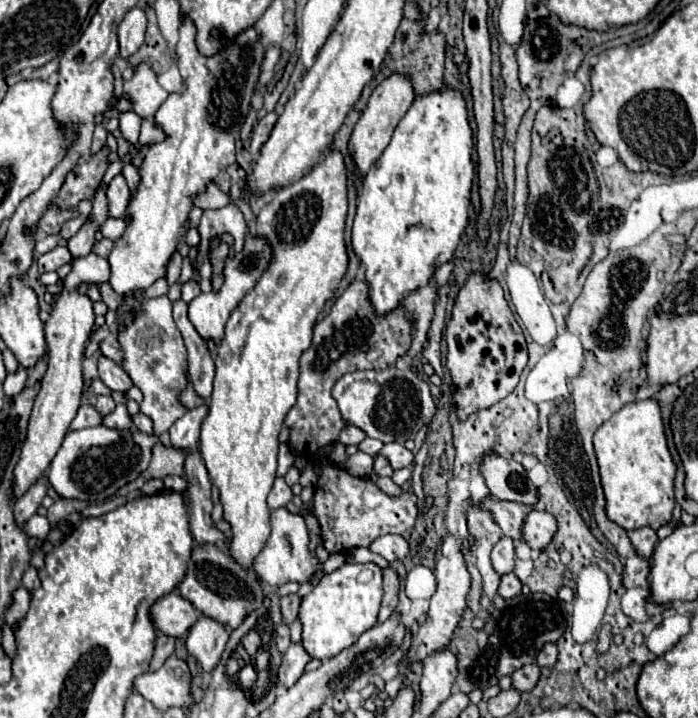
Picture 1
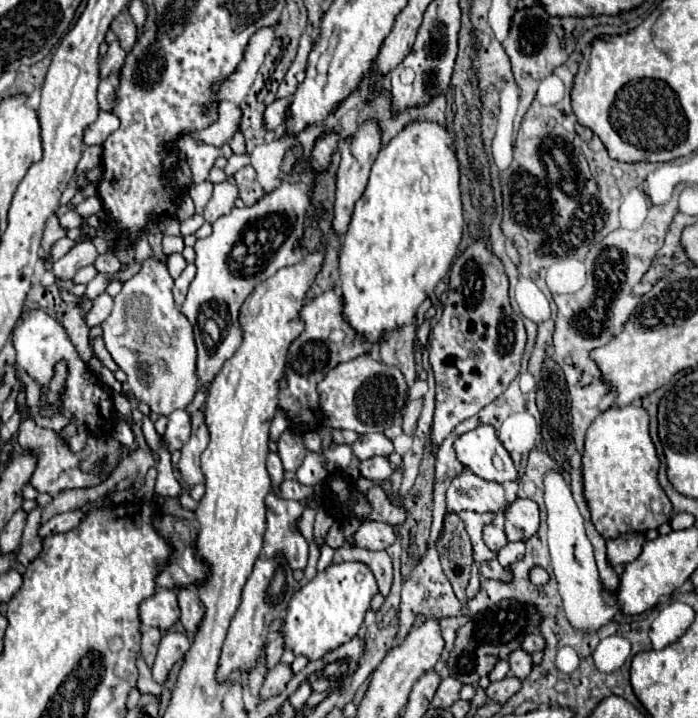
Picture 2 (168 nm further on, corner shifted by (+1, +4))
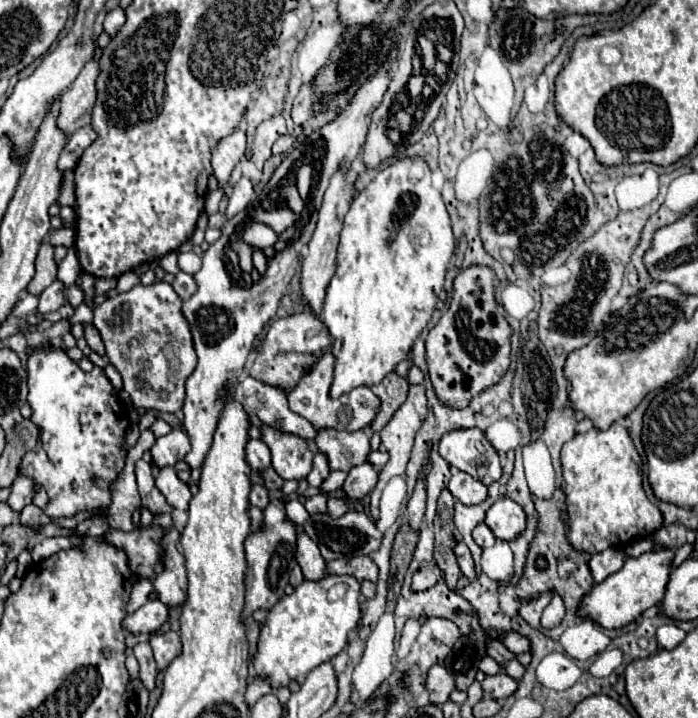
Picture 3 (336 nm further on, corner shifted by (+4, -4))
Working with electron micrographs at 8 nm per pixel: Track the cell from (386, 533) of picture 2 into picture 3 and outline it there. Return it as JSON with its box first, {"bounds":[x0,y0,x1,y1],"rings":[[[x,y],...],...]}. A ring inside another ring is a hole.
{"bounds":[304,510,382,562],"rings":[[[348,510],[342,518],[330,518],[328,514],[312,514],[306,524],[304,532],[318,544],[320,554],[326,562],[336,558],[350,558],[350,556],[368,556],[380,548],[382,532],[376,528],[374,520],[368,518],[362,510]]]}

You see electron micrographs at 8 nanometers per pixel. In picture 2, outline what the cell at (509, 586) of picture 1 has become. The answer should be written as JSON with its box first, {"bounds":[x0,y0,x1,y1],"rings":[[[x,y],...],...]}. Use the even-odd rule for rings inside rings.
{"bounds":[479,560,511,580],"rings":[[[489,560],[489,562],[481,562],[479,564],[479,572],[483,578],[495,578],[495,580],[509,580],[511,574],[497,562],[497,560]]]}

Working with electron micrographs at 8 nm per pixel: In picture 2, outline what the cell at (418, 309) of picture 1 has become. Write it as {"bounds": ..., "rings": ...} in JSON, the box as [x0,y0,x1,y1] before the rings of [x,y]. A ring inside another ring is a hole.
{"bounds":[379,324,417,388],"rings":[[[415,324],[393,332],[387,338],[387,342],[381,344],[381,348],[379,348],[379,360],[385,362],[387,366],[397,366],[401,370],[401,374],[405,376],[407,388],[411,388],[417,378],[413,340],[415,340]]]}

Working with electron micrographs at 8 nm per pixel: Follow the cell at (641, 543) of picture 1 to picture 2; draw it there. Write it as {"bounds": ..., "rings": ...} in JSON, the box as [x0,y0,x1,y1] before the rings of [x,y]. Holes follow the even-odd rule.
{"bounds":[607,532,645,570],"rings":[[[629,532],[629,534],[623,534],[619,538],[607,540],[607,558],[609,558],[609,564],[615,570],[621,570],[625,564],[633,562],[641,554],[643,542],[645,542],[645,536],[637,534],[637,532]]]}

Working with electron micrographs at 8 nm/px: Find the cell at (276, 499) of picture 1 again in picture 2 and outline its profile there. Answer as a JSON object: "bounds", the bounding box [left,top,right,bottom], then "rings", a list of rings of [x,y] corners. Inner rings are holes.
{"bounds":[267,452,283,486],"rings":[[[275,452],[267,454],[267,472],[273,480],[275,486],[279,486],[283,482],[283,466],[281,466],[281,458]]]}

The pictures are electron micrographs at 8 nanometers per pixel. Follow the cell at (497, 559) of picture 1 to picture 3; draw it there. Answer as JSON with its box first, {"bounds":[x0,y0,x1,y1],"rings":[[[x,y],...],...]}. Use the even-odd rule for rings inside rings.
{"bounds":[472,524,496,548],"rings":[[[478,524],[478,526],[474,528],[472,536],[474,536],[474,542],[476,542],[480,548],[490,548],[490,546],[496,544],[496,538],[494,538],[492,530],[490,530],[486,524]]]}

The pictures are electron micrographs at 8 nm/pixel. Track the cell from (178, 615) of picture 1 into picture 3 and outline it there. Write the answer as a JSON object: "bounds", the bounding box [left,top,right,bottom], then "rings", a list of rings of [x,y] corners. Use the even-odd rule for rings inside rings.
{"bounds":[122,598,168,634],"rings":[[[150,598],[142,608],[138,608],[134,614],[126,616],[122,626],[132,632],[132,634],[140,634],[140,632],[156,632],[164,622],[168,620],[168,608],[166,604],[162,604],[156,598]]]}

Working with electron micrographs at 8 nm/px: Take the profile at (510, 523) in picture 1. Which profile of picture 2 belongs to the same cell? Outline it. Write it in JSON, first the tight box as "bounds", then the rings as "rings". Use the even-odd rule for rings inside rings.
{"bounds":[446,472,507,514],"rings":[[[463,472],[457,478],[453,478],[446,492],[446,506],[447,513],[451,510],[475,510],[501,514],[507,506],[507,500],[501,484],[483,480],[473,472]]]}

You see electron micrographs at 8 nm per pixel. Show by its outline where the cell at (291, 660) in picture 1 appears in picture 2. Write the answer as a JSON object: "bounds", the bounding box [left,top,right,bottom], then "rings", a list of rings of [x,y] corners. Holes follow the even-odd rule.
{"bounds":[259,664,293,700],"rings":[[[277,664],[273,670],[269,670],[269,674],[265,676],[265,682],[263,682],[261,690],[259,690],[259,700],[281,694],[281,690],[285,690],[291,676],[293,676],[291,668],[285,666],[285,664]]]}

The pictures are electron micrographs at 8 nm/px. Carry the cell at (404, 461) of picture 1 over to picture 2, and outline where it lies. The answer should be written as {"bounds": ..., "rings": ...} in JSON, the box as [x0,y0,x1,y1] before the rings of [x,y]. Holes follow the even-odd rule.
{"bounds":[351,434,393,460],"rings":[[[363,434],[361,442],[355,442],[351,450],[359,460],[367,460],[371,456],[389,456],[393,452],[393,444],[385,434]]]}

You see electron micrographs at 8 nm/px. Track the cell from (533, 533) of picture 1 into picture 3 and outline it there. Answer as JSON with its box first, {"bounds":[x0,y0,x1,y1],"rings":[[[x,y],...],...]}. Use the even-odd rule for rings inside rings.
{"bounds":[486,498,526,542],"rings":[[[502,498],[486,512],[486,524],[498,540],[510,542],[526,530],[526,514],[514,500]]]}

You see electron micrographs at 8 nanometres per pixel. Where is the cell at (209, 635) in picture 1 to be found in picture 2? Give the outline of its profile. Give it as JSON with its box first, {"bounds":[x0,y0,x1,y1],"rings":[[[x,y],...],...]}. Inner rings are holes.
{"bounds":[177,588,205,638],"rings":[[[177,588],[177,602],[179,602],[179,610],[181,610],[181,624],[187,630],[187,636],[191,638],[197,630],[197,624],[201,622],[205,608],[201,606],[201,600],[197,596],[197,588]]]}

